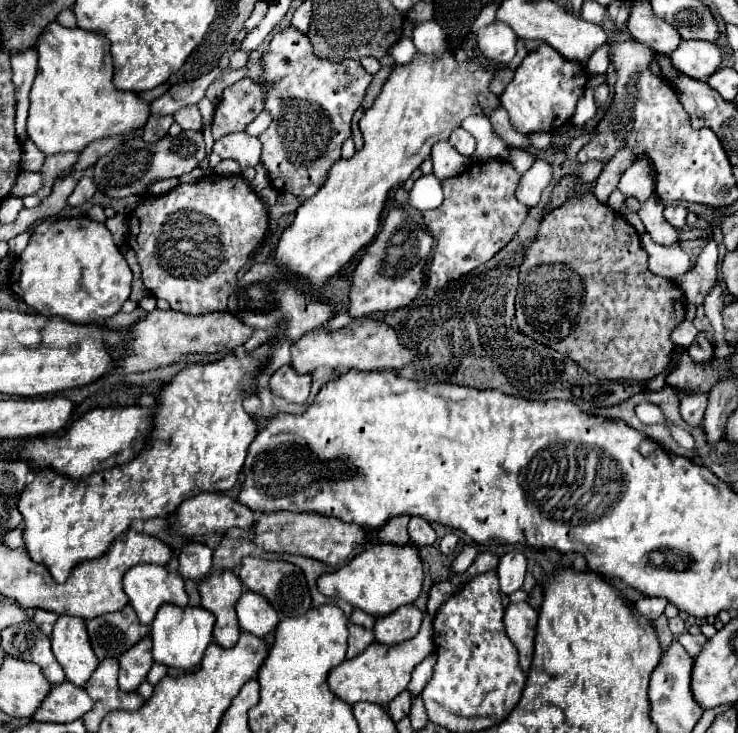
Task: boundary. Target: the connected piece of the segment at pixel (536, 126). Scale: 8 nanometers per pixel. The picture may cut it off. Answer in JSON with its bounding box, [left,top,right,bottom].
[500,44,588,134]

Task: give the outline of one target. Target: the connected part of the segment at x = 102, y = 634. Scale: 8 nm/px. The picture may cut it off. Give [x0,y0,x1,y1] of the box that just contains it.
[86,606,150,660]

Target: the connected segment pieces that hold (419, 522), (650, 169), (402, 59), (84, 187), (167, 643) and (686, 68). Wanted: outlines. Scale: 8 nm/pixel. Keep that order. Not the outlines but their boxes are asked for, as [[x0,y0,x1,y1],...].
[[408,516,436,546],[618,156,654,202],[390,36,416,66],[68,176,96,208],[152,604,214,668],[670,40,720,80]]

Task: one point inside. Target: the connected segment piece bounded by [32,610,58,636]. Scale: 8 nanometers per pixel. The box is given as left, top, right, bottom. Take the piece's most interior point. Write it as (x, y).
(44, 619)

